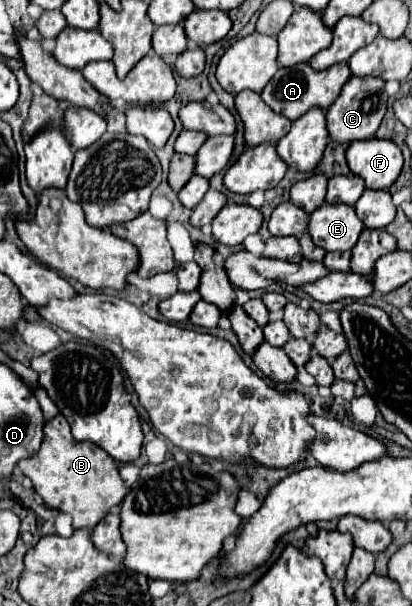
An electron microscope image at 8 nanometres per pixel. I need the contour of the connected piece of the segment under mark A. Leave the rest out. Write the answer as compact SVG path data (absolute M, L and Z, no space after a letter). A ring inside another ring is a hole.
M302 62L298 66L290 66L290 68L280 68L272 82L268 82L268 86L262 90L262 100L278 114L284 114L290 120L300 118L304 112L308 112L312 106L318 106L322 110L326 110L330 106L330 102L334 102L332 98L336 98L344 86L344 82L352 76L352 72L348 70L346 62L340 62L336 66L330 66L328 70L312 70L312 66L308 62Z

